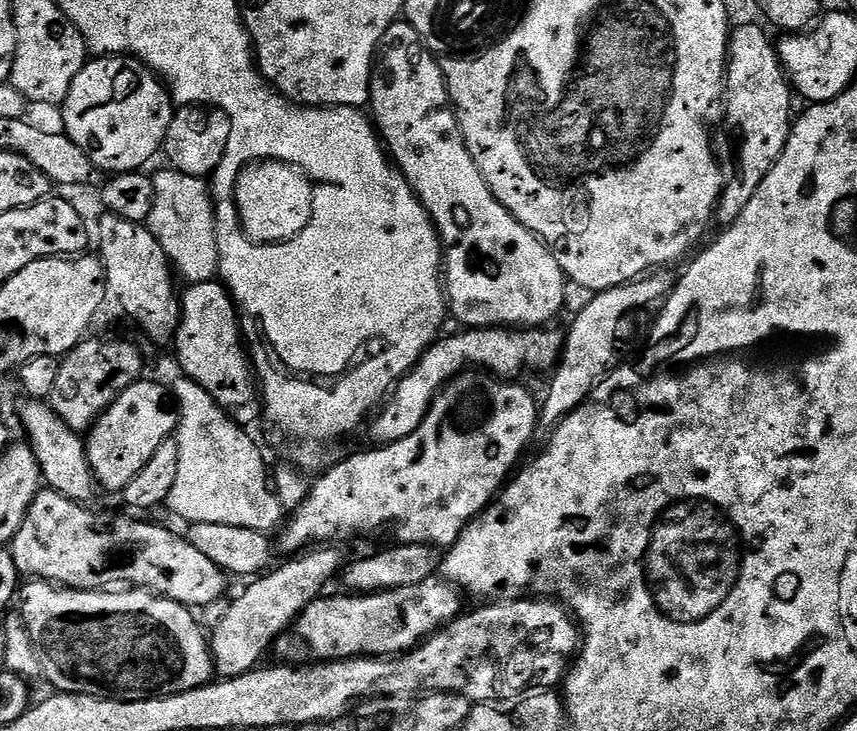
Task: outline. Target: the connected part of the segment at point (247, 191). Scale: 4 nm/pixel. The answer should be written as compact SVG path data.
M275 156L273 160L253 157L253 160L244 160L244 164L235 172L231 188L240 237L253 246L270 246L300 230L310 212L310 190L306 184L310 178L310 174L292 172L292 160L283 157Z

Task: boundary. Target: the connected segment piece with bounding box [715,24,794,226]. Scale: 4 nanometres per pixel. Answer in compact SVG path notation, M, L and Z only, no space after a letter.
M738 24L733 27L728 37L728 70L726 73L726 120L734 131L740 135L740 145L736 148L736 165L727 177L724 193L720 195L720 203L716 206L715 219L727 226L736 221L746 210L750 198L758 190L758 186L766 178L766 174L778 162L782 150L792 132L794 112L792 116L792 96L794 89L788 82L784 67L780 64L780 54L774 40L764 33L759 24Z

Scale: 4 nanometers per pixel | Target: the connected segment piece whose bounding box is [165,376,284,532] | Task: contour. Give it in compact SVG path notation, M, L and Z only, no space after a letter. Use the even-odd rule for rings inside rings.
M178 376L170 390L180 418L176 431L179 462L177 477L165 504L190 523L219 522L270 532L281 523L284 509L272 489L264 456L246 433L249 431L229 419L210 394L192 379Z

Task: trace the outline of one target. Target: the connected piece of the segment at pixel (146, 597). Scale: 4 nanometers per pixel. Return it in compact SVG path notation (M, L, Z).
M35 578L19 589L18 596L21 601L24 599L22 615L44 667L43 679L48 679L56 692L145 700L151 696L182 694L214 679L209 637L200 629L199 622L192 617L193 609L187 604L179 604L147 588L82 592L79 588L57 586Z

